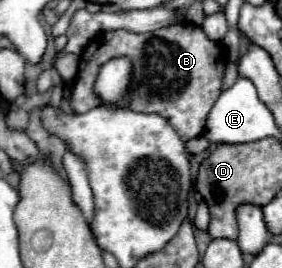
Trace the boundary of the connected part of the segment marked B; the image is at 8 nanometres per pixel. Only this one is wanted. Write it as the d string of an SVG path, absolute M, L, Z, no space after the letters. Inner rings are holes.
M188 22L146 34L136 34L130 30L104 32L102 36L96 36L80 56L80 70L72 82L70 98L70 106L76 114L100 106L100 100L94 96L92 86L98 76L100 64L114 56L132 56L134 60L134 82L130 90L130 108L134 112L160 114L170 122L170 126L178 132L184 142L202 136L208 112L222 92L222 76L228 62L226 50L220 44L208 40L200 26Z

